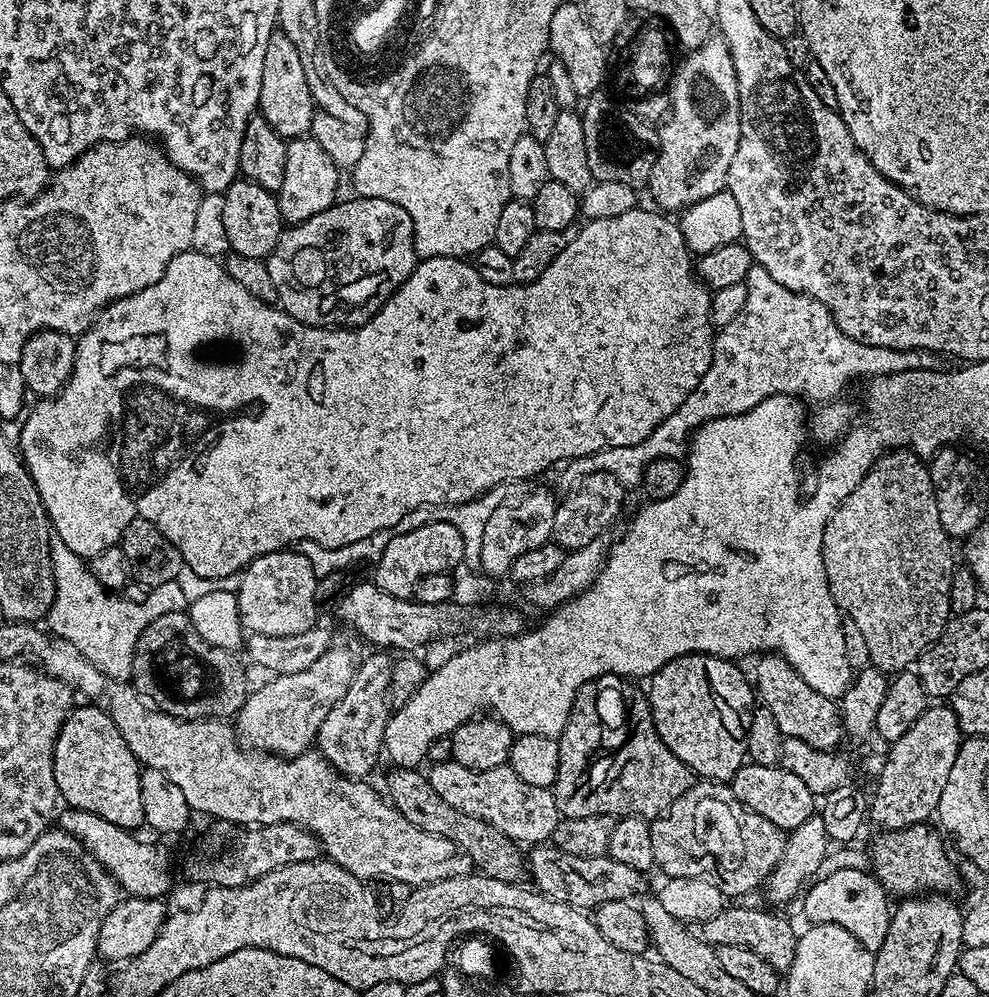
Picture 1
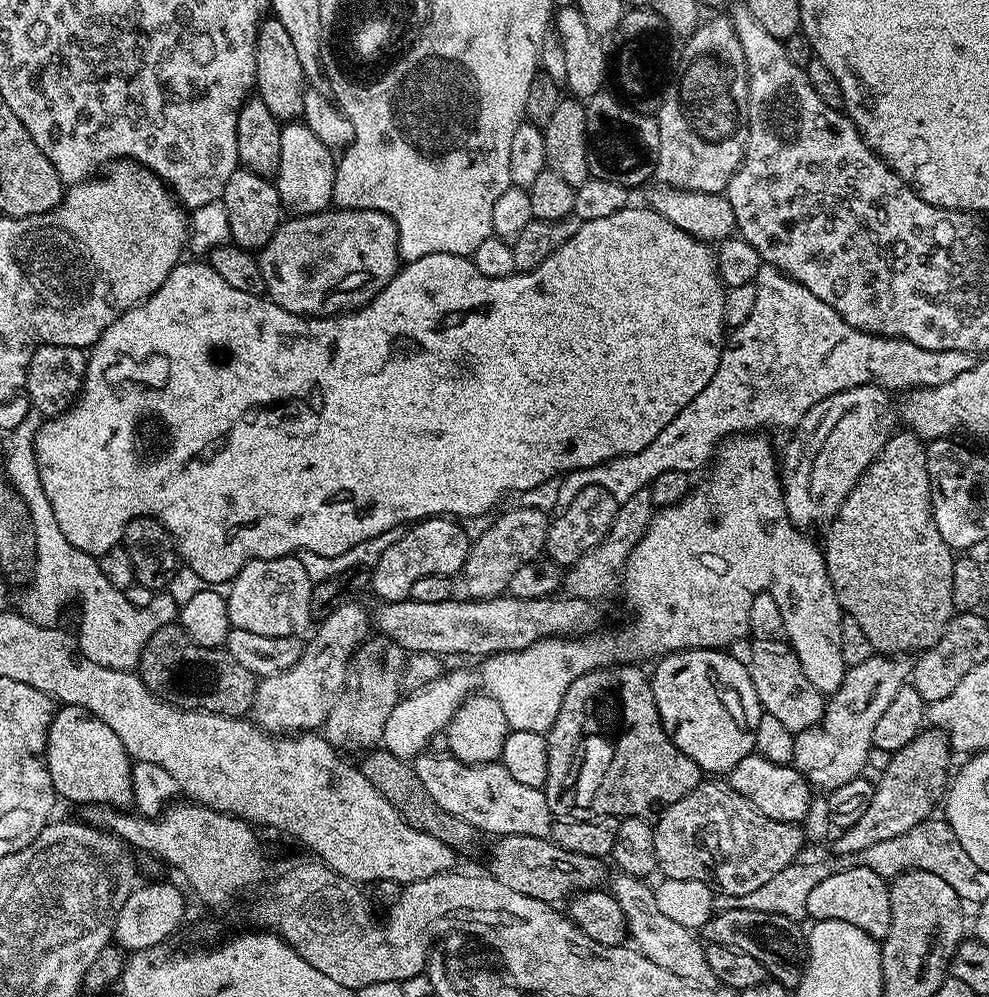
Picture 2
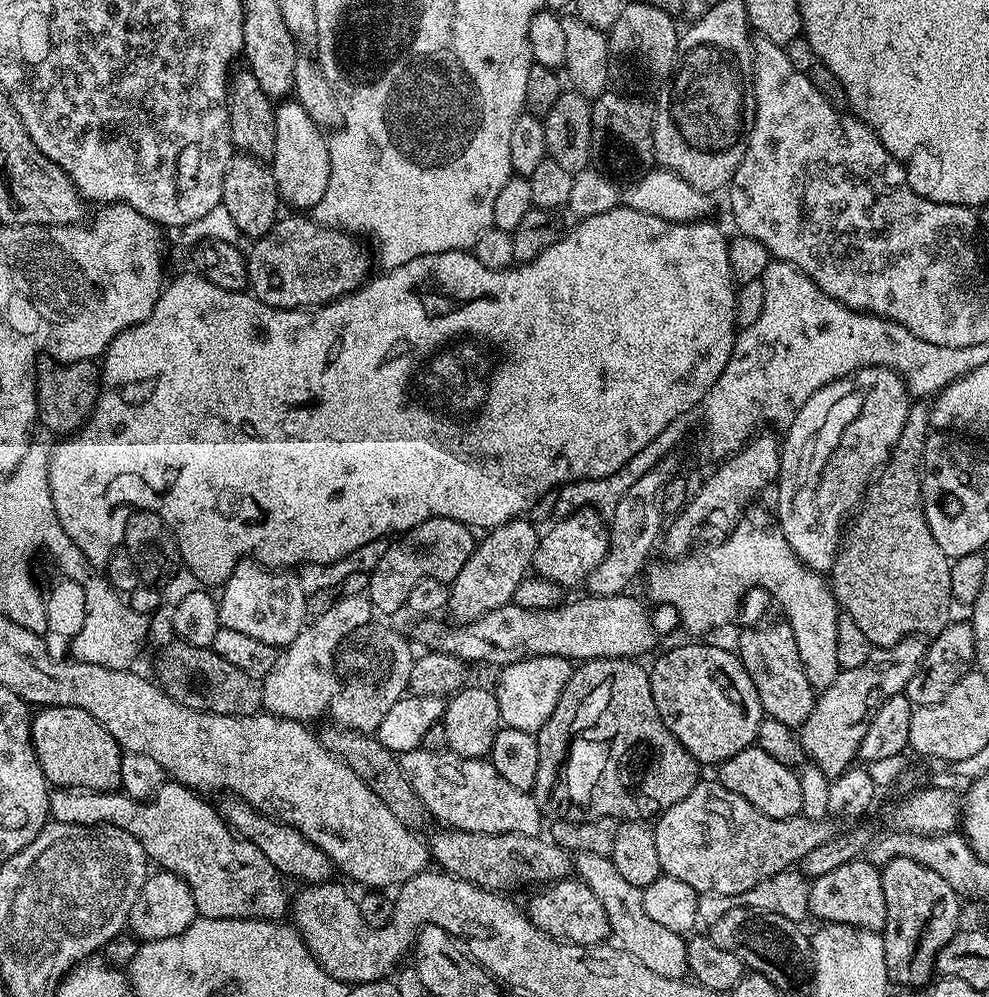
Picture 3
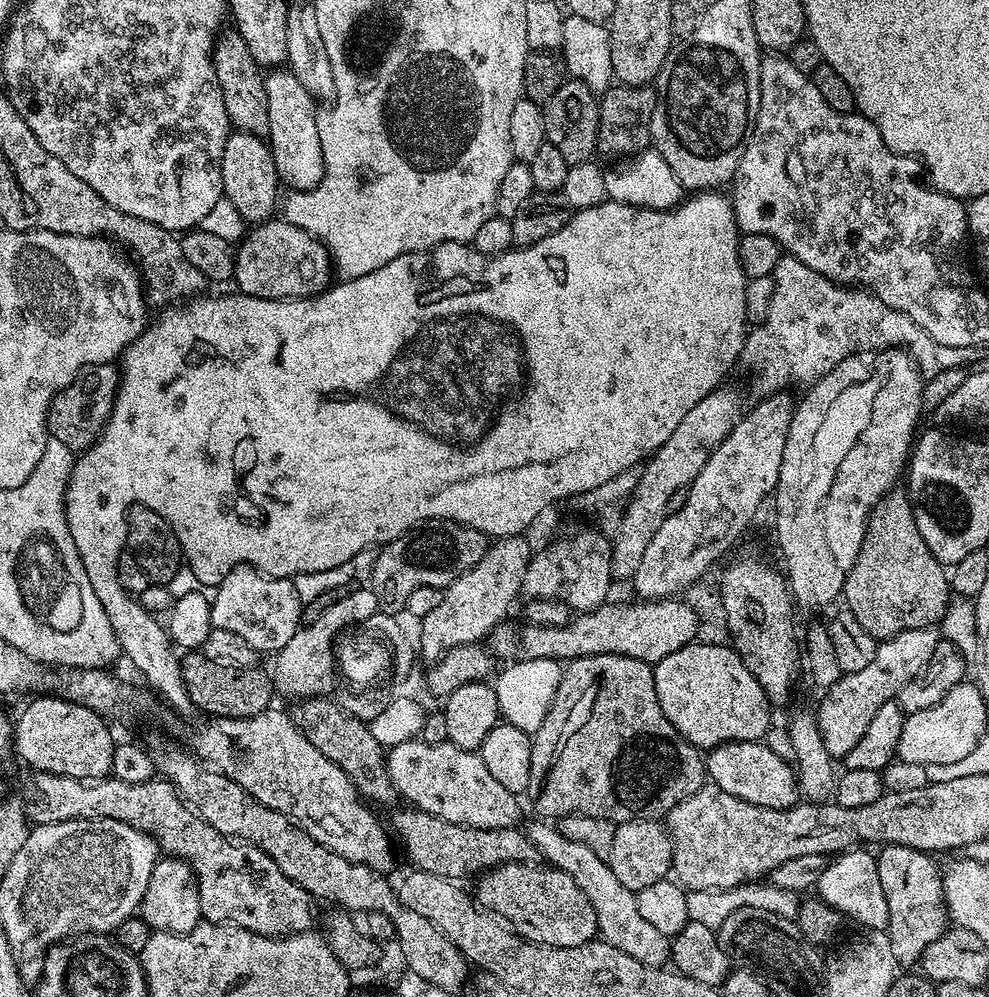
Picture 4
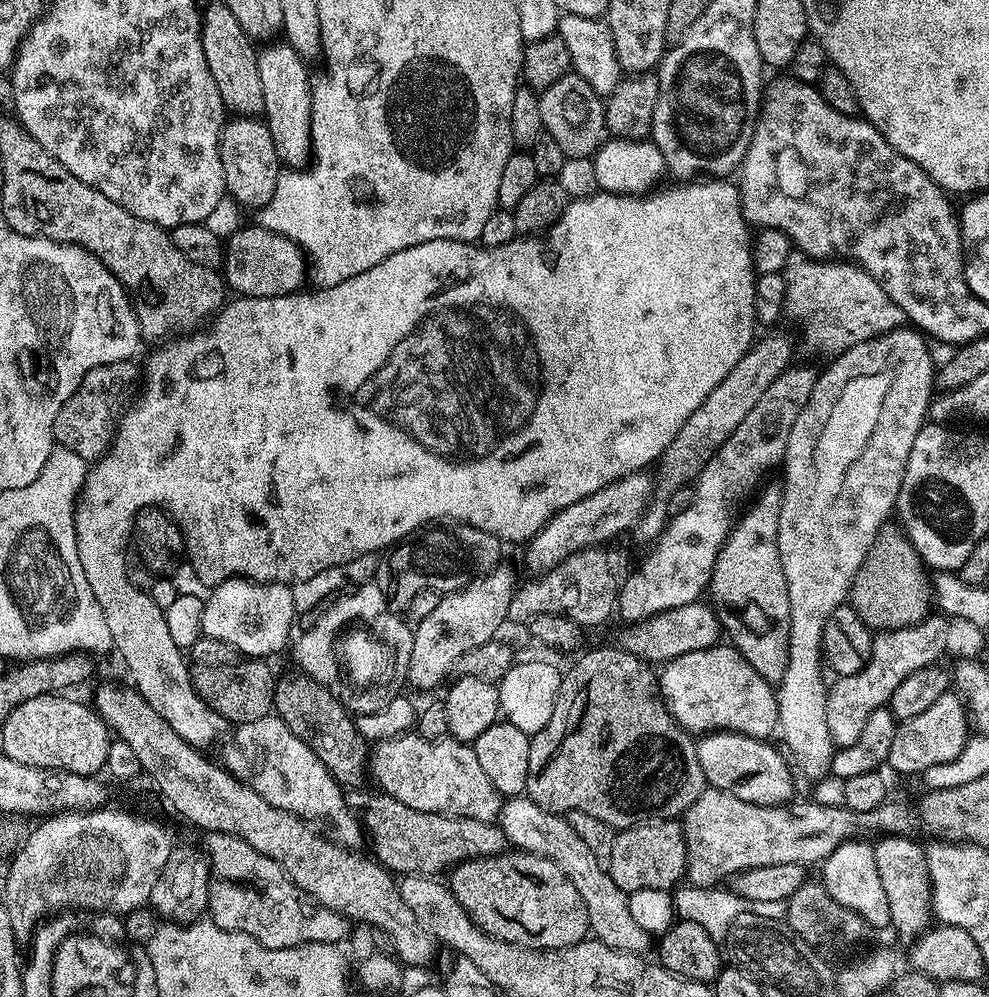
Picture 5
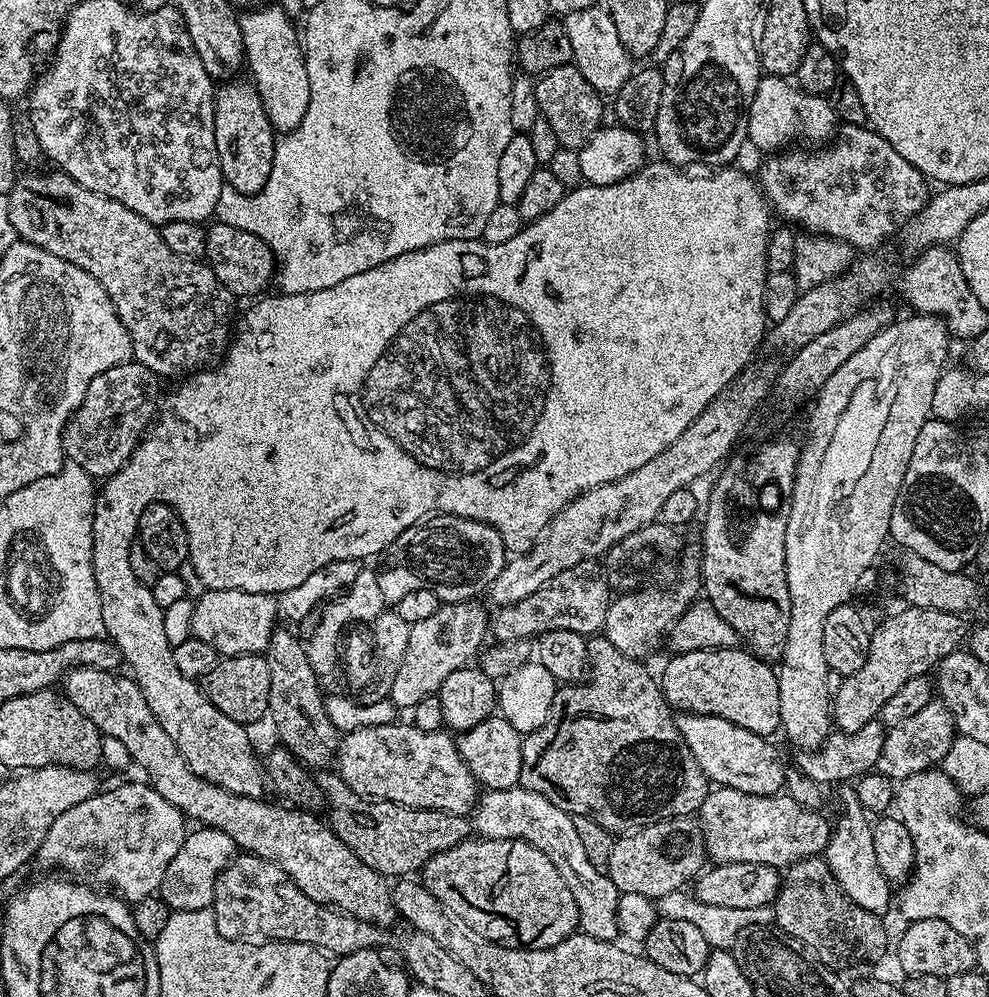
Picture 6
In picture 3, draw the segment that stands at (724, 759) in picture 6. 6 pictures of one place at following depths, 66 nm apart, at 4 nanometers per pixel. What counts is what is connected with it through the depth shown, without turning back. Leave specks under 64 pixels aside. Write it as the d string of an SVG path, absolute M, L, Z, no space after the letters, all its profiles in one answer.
M757 746L743 748L719 765L718 783L726 790L746 798L762 814L770 818L790 818L802 813L802 786L800 777L791 767L782 765Z

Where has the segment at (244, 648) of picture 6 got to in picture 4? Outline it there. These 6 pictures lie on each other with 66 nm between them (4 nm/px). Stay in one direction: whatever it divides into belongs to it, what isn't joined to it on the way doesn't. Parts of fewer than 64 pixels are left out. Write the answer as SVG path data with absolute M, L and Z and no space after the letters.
M238 564L234 570L230 570L230 574L226 574L226 578L222 578L220 584L215 585L214 592L216 597L213 595L210 600L212 627L218 630L231 630L232 633L238 634L238 638L245 640L257 654L280 652L282 646L286 646L286 642L290 642L290 638L294 638L294 634L302 626L302 605L296 585L291 579L283 576L266 576L251 564Z

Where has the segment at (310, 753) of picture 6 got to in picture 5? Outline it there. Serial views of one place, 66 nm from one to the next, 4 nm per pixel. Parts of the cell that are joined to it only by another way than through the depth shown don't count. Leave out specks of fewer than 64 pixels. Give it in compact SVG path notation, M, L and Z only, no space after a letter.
M300 672L277 679L273 711L299 741L310 746L314 754L342 786L356 786L366 776L366 741L360 735L339 697L327 685Z

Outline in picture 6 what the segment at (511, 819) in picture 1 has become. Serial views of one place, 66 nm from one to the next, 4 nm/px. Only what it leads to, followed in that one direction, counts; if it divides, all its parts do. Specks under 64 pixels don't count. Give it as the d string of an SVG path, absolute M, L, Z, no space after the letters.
M411 722L400 723L366 726L353 732L343 733L335 754L335 771L346 782L346 786L350 786L350 790L354 790L354 794L367 799L389 800L411 808L429 808L459 816L468 816L476 806L478 785L470 774L466 762L462 760L462 754L458 754L455 739L444 730L427 732L418 730Z

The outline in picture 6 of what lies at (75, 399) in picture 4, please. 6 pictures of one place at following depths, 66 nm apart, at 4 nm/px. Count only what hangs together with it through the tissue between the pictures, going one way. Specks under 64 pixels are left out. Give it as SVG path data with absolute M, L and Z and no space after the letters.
M125 362L118 366L110 366L110 370L106 370L102 374L98 374L98 378L94 378L90 382L90 390L86 390L86 394L82 398L82 406L78 406L78 410L68 419L68 425L64 427L64 454L71 463L82 466L82 470L86 470L86 474L90 474L94 478L107 478L115 474L118 470L122 470L122 466L134 454L134 450L140 445L141 439L145 432L152 427L158 416L158 405L162 400L162 392L160 396L161 377L155 372L151 372L146 366L135 362Z

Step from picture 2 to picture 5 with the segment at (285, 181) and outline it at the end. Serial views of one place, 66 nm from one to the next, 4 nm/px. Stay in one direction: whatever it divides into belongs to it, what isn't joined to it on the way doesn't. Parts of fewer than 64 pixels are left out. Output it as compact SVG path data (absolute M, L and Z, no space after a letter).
M286 42L269 43L258 52L258 74L262 78L264 99L262 116L270 130L270 138L274 138L281 165L292 170L303 169L312 154L310 122L314 88L308 85L308 68L304 64L307 64L305 57L299 56Z

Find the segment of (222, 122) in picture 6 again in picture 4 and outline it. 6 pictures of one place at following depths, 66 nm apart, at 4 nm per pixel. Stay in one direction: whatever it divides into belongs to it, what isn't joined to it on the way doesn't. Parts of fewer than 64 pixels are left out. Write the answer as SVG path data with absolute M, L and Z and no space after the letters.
M233 131L228 137L220 159L220 173L224 187L223 197L238 210L245 225L255 226L273 219L275 212L272 211L275 208L277 211L278 208L276 191L281 191L282 185L274 166L272 149L268 147L265 137L255 136L249 132Z

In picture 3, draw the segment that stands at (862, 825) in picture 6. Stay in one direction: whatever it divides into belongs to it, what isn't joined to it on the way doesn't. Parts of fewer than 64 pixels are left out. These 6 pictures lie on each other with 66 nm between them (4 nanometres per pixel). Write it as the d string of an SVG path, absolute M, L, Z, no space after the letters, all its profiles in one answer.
M857 858L846 862L846 866L838 866L838 870L830 870L830 874L822 874L811 881L808 889L809 913L817 916L820 922L829 924L849 924L855 928L865 928L871 932L880 932L886 922L886 898L882 894L882 878L880 868L868 858Z

